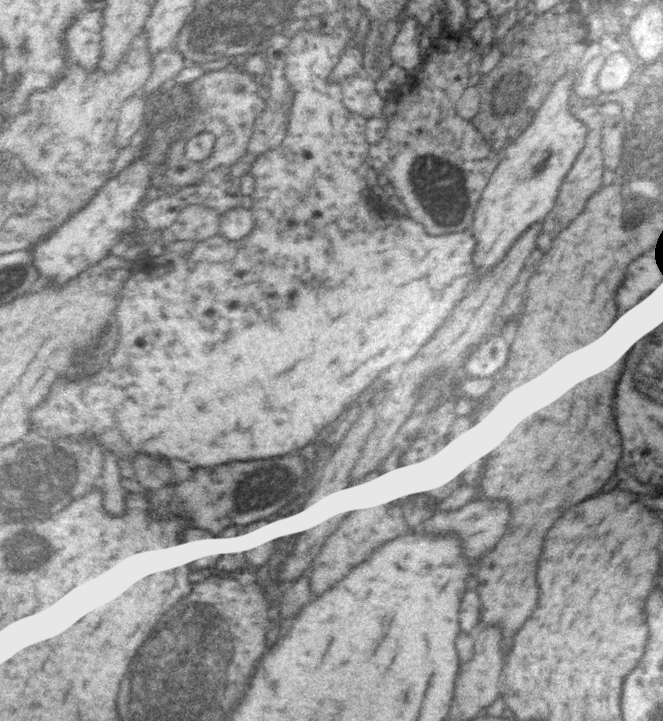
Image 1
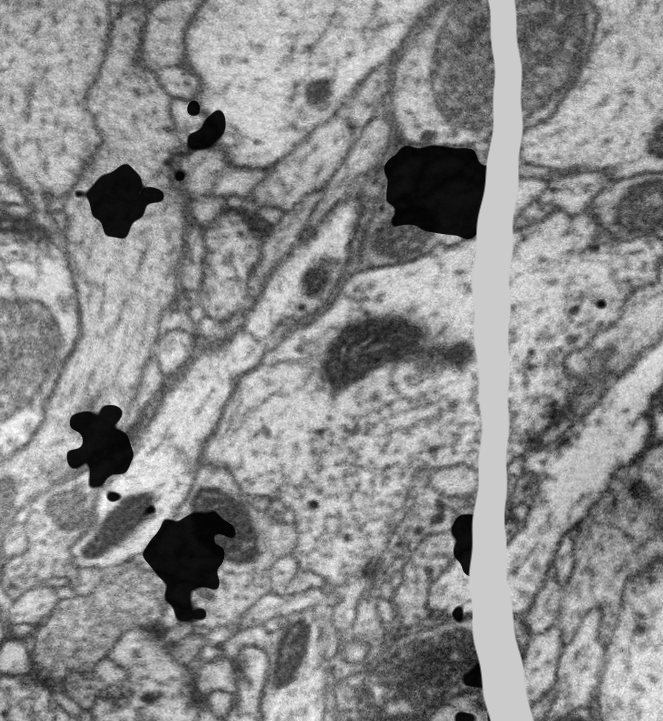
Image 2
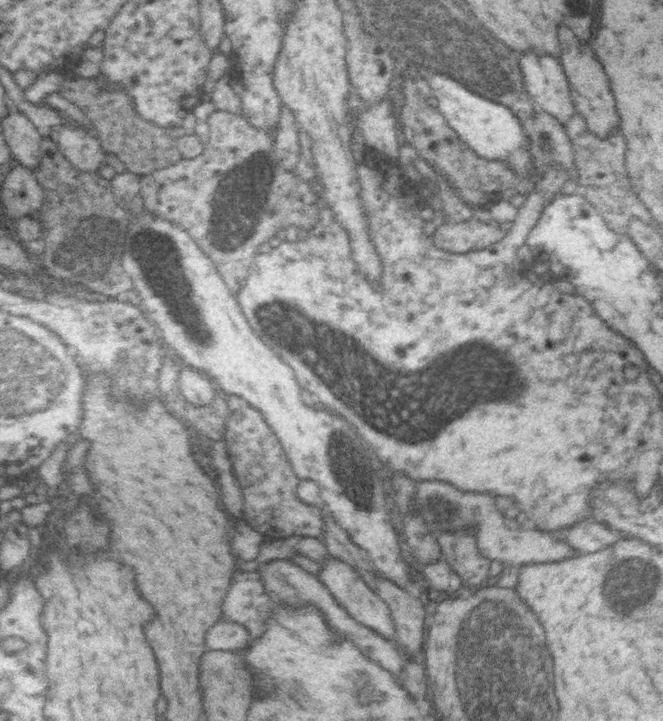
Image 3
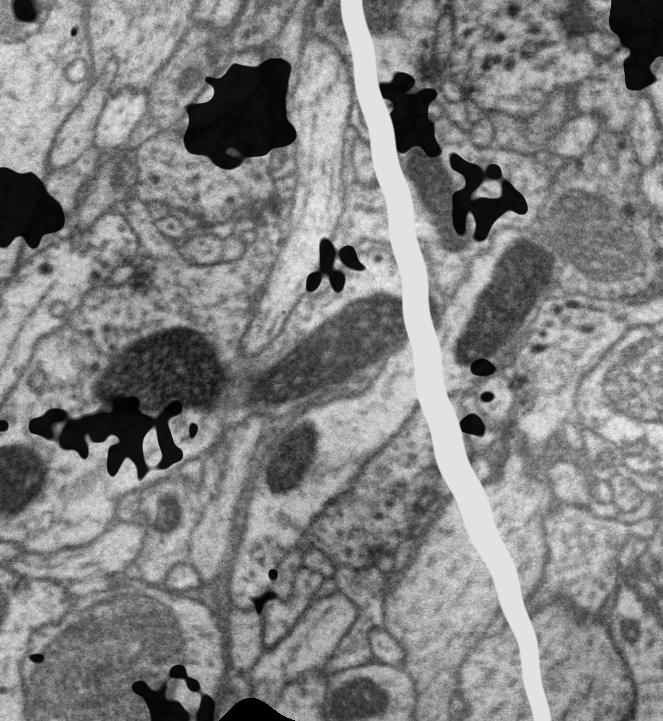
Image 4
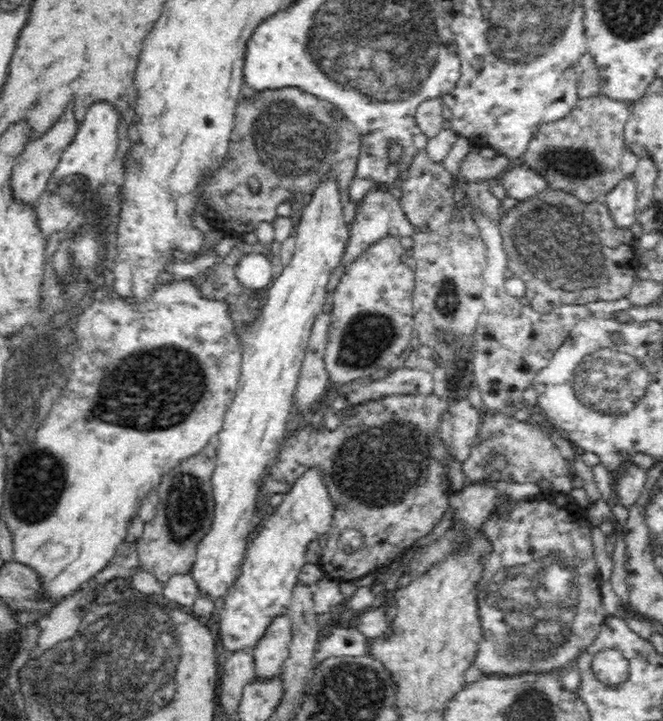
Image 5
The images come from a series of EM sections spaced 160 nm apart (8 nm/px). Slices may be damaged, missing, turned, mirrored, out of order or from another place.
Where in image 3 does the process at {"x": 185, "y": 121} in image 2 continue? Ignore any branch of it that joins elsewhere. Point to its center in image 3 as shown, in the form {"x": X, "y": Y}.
{"x": 246, "y": 605}

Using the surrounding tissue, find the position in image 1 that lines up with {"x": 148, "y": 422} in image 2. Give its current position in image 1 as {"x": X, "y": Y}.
{"x": 502, "y": 294}

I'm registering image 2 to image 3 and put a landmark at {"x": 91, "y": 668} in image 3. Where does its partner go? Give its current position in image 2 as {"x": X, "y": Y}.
{"x": 36, "y": 35}

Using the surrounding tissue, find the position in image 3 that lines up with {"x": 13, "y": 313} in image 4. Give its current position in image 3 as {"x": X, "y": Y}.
{"x": 653, "y": 311}

